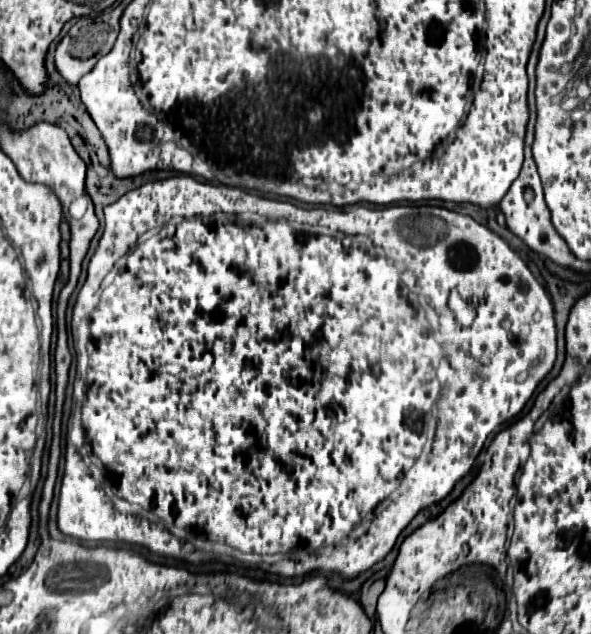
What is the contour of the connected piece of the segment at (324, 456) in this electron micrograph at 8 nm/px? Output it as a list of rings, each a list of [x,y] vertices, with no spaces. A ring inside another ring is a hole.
[[[180,174],[148,182],[126,192],[120,200],[104,208],[104,216],[104,234],[88,264],[87,278],[78,293],[71,321],[77,373],[66,440],[76,448],[67,444],[64,453],[66,464],[58,498],[58,530],[74,540],[126,542],[142,546],[158,556],[172,556],[192,564],[203,562],[205,554],[168,530],[180,528],[212,542],[224,542],[240,552],[264,556],[280,552],[296,554],[306,550],[306,554],[314,554],[314,562],[294,560],[294,572],[282,570],[278,576],[298,578],[324,570],[342,576],[342,580],[354,580],[392,552],[400,532],[414,518],[412,514],[444,500],[452,492],[456,482],[470,472],[486,438],[524,408],[534,394],[534,388],[552,370],[556,360],[554,308],[546,290],[530,272],[527,262],[498,234],[478,224],[474,218],[446,208],[409,204],[375,207],[358,203],[348,210],[325,210],[324,207],[309,210],[290,202],[254,196],[241,188],[214,186]],[[172,216],[182,216],[182,220],[170,222]],[[378,246],[384,248],[390,260]],[[452,288],[456,288],[464,298],[478,302],[478,318],[470,327],[458,324],[448,306]],[[480,356],[487,357],[489,362],[480,362]],[[106,480],[116,490],[116,496],[132,504],[142,504],[144,508],[148,506],[148,510],[164,524],[116,512],[106,496]]]

